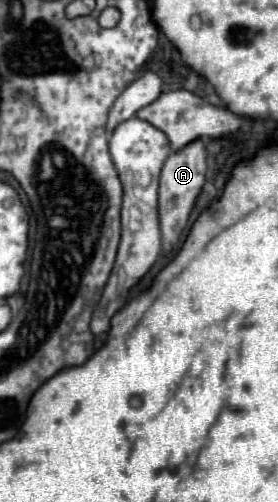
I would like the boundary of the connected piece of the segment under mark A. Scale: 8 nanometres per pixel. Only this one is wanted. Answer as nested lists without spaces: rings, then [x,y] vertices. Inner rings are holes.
[[[201,140],[191,142],[183,150],[175,152],[163,164],[161,180],[159,180],[159,228],[161,228],[161,240],[163,240],[163,256],[169,256],[175,250],[175,246],[179,244],[179,236],[187,228],[195,202],[207,182],[205,172],[207,172],[205,148],[203,148]]]

